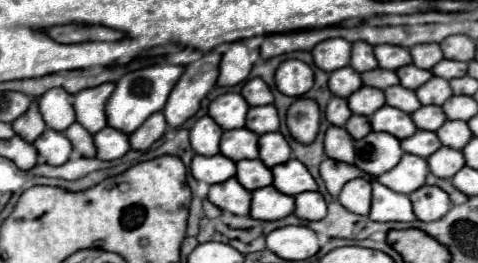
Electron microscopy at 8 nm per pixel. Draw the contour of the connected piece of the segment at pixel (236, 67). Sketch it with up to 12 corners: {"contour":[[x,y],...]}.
{"contour":[[233,43],[219,63],[219,87],[243,83],[259,59]]}

